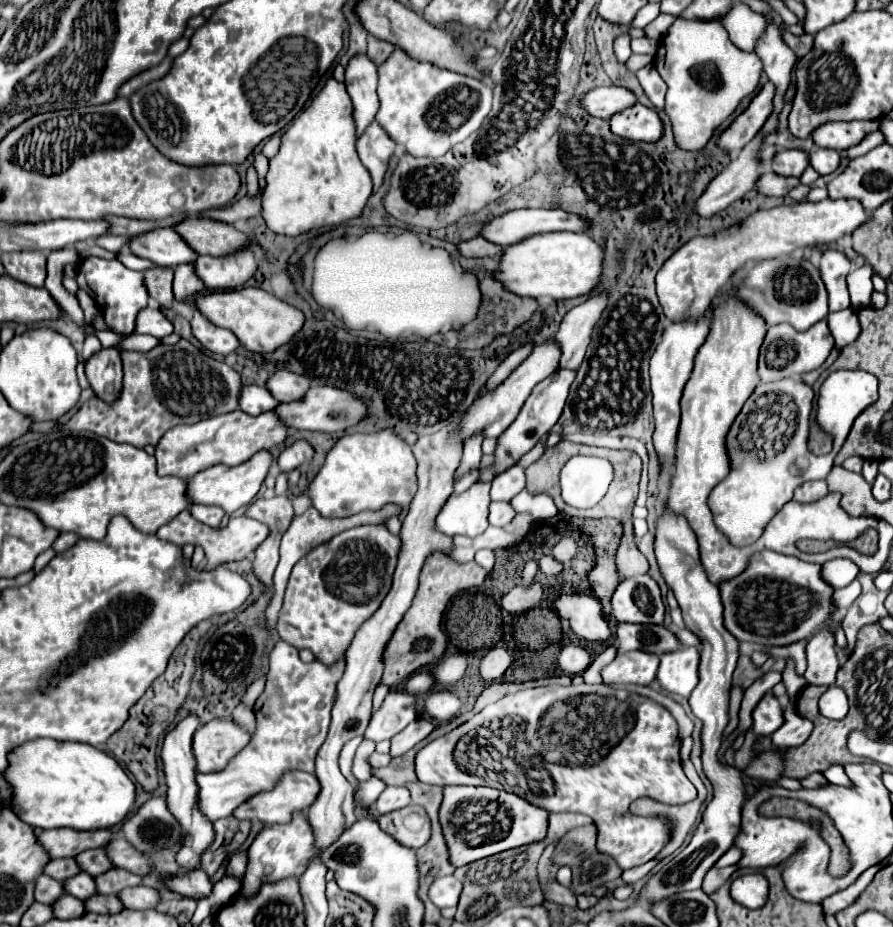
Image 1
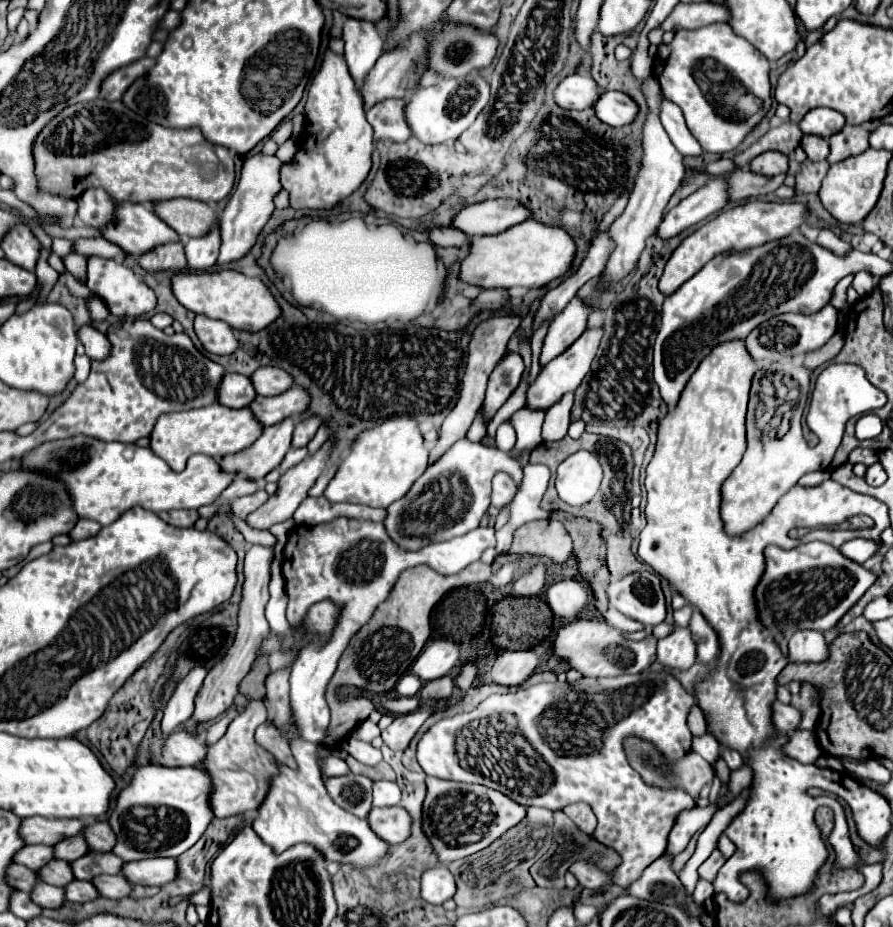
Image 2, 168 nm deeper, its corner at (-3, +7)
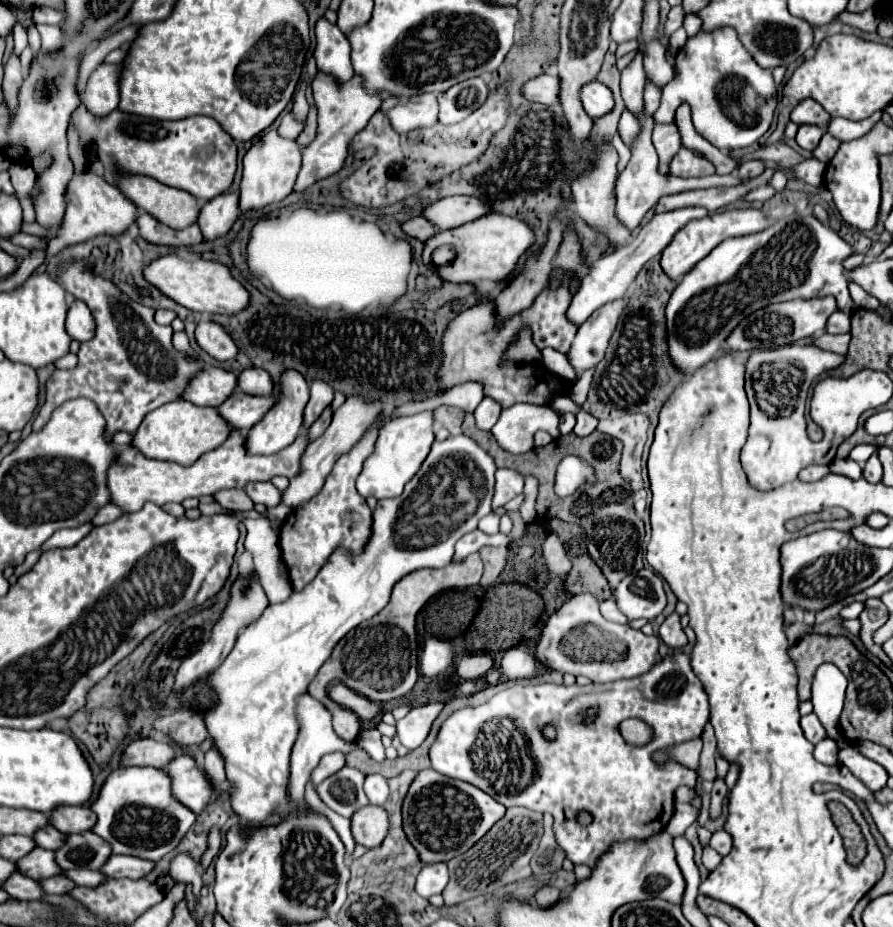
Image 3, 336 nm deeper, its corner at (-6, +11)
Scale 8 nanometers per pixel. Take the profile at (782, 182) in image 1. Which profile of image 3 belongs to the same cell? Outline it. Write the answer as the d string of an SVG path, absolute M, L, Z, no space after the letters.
M766 168L766 172L754 180L748 180L742 186L734 186L734 188L708 188L708 190L688 190L688 192L680 192L674 196L664 196L662 200L658 200L654 214L662 214L668 210L678 210L678 208L688 208L688 206L702 206L708 212L716 212L718 208L724 208L736 200L740 200L748 190L760 186L764 180L768 180L774 174L772 168Z

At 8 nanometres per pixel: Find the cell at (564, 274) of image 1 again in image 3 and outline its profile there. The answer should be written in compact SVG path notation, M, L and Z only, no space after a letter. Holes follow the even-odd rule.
M486 214L482 218L476 218L472 222L462 224L458 228L436 232L432 238L428 238L424 242L422 262L428 268L432 268L442 280L448 280L448 282L506 280L514 272L518 260L522 260L522 256L526 256L526 252L530 252L532 244L534 244L534 234L522 220L516 220L516 218L510 218L504 214L490 214L490 216ZM440 244L454 246L456 256L446 266L432 266L430 254Z

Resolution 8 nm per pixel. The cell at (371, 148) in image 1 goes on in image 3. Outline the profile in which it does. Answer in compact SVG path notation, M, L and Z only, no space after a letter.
M422 94L410 98L404 104L396 104L392 110L388 110L388 120L400 134L406 134L414 128L434 126L438 122L436 94Z

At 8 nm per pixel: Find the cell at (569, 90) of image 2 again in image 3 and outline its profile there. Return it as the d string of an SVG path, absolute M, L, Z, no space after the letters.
M540 74L528 80L522 86L522 96L530 102L538 104L556 104L558 102L558 76L554 74Z

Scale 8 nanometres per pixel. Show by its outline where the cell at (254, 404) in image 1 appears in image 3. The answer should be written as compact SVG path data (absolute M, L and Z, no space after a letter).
M202 368L196 372L186 390L180 394L180 400L192 402L194 406L212 406L216 408L234 392L236 388L236 374L222 370L222 368Z

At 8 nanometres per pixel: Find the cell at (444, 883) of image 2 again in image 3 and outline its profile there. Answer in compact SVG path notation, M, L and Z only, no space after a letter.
M444 862L440 864L426 864L418 878L416 878L416 886L414 890L422 896L422 898L430 898L434 894L442 894L442 890L448 884L448 868Z

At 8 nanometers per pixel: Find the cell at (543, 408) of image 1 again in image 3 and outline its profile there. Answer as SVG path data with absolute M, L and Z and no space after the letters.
M628 296L604 304L578 328L576 338L568 352L568 360L576 370L592 368L602 360L602 356L608 348L608 340L618 324L626 304L628 304Z

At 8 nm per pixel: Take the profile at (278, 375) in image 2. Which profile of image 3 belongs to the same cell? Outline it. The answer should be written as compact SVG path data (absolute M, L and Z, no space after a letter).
M246 368L238 374L238 388L250 396L272 396L274 386L268 372L262 368Z

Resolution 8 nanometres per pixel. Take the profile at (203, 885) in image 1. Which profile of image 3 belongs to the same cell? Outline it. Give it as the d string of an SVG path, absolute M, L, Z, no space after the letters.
M112 854L106 860L106 864L100 868L100 872L106 878L134 878L134 880L138 880L138 878L144 878L152 868L154 868L154 864L148 860Z

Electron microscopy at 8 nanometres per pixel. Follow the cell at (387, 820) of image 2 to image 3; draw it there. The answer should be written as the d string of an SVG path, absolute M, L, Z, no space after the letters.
M364 806L358 808L358 812L352 814L350 830L356 840L356 844L362 844L364 848L380 846L388 832L388 814L382 806Z

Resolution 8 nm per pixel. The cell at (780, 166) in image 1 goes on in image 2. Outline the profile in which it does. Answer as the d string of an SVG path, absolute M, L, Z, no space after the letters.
M779 150L763 152L751 160L751 170L757 174L765 174L765 176L785 174L789 170L789 156L785 156Z

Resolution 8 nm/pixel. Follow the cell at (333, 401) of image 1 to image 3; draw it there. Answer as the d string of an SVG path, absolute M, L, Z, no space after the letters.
M238 388L218 406L218 414L236 430L248 432L274 404L274 396L246 396Z

